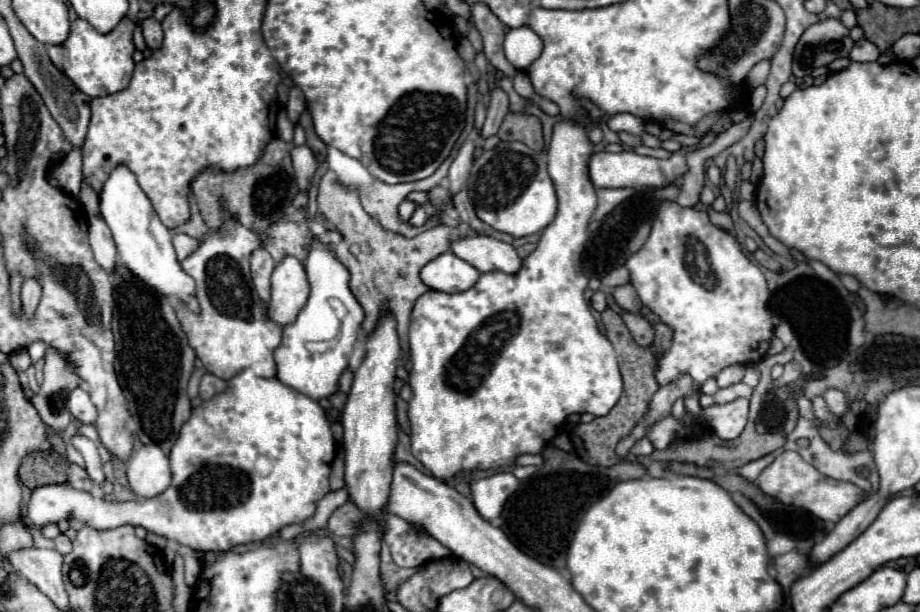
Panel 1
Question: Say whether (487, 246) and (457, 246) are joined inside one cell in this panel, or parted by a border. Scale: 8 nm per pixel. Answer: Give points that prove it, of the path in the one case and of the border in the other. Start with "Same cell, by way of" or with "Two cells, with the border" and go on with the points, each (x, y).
Same cell, by way of (472, 254)

